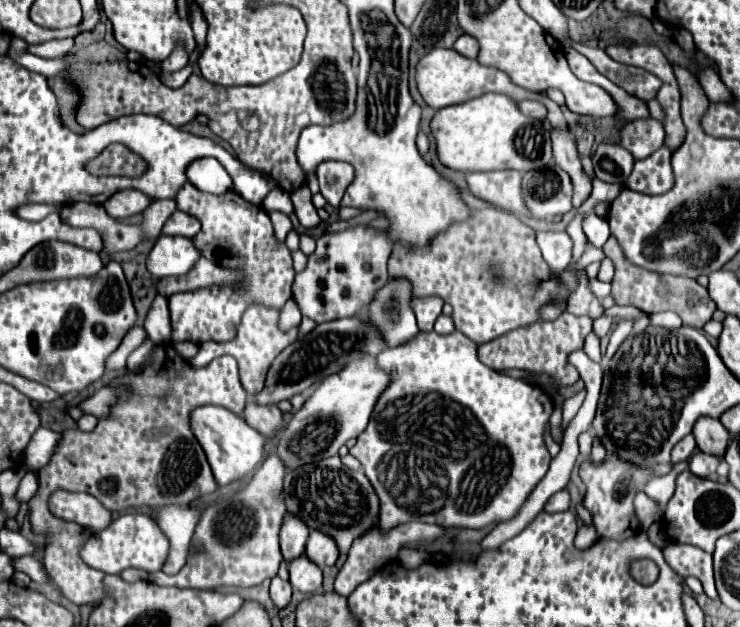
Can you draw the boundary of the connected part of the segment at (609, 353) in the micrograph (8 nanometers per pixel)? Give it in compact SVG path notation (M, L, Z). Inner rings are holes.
M622 318L622 320L614 326L614 330L612 330L612 334L610 334L610 342L608 342L604 362L608 362L613 358L614 352L618 350L618 346L630 336L632 326L634 326L634 320L628 320L628 318Z

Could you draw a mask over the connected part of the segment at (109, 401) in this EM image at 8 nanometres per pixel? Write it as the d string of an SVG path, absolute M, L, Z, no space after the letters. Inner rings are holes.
M102 388L102 390L98 390L96 394L92 394L90 398L82 400L82 402L78 404L78 408L80 408L82 412L86 412L86 414L94 414L96 418L102 418L102 416L106 416L106 414L110 412L110 406L116 402L116 396L118 396L116 390L112 390L112 388Z

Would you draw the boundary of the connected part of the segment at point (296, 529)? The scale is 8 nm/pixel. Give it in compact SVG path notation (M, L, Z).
M284 516L284 524L280 528L280 548L286 562L304 554L308 532L308 526L298 516Z

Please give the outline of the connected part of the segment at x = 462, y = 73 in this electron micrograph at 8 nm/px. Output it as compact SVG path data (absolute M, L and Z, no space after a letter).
M434 48L430 54L426 54L418 62L418 66L416 66L416 86L418 86L418 92L424 98L424 102L434 110L440 110L440 108L446 108L446 106L452 106L452 104L458 104L458 102L462 104L462 102L468 102L476 96L488 94L488 92L504 92L506 96L512 96L514 100L536 98L536 94L514 86L504 72L500 72L496 68L482 66L476 60L464 58L452 48Z

